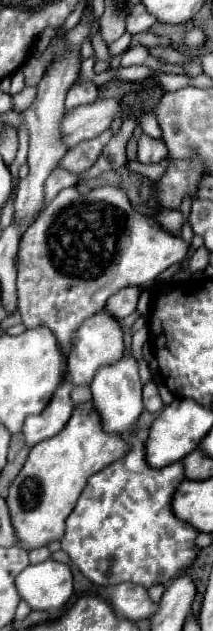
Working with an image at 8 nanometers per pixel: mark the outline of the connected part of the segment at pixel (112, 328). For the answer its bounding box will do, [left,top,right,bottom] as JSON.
[68,309,124,385]

